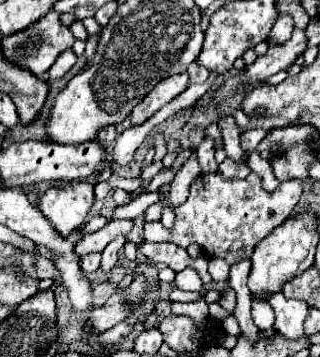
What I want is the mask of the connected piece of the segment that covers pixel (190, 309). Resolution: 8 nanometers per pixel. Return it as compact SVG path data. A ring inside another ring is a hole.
M199 298L197 302L189 302L189 304L171 302L171 310L173 310L173 314L185 314L185 316L189 316L195 322L203 322L203 320L209 318L209 304L203 298Z

